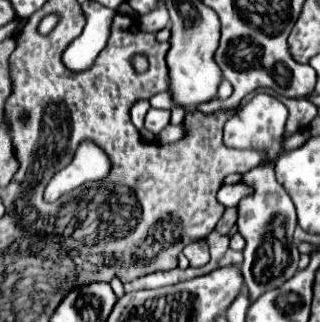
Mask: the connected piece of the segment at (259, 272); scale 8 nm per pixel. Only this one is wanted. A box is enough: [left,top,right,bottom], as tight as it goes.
[237,165,299,301]

